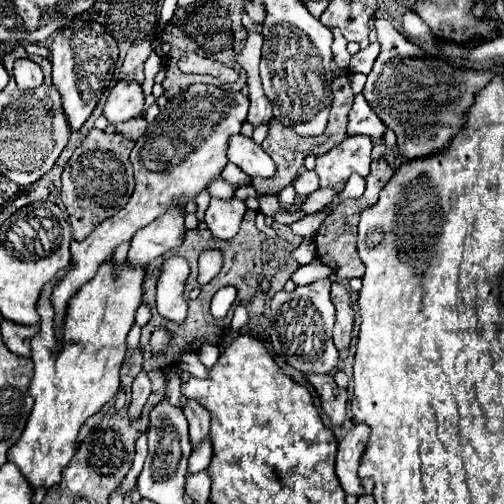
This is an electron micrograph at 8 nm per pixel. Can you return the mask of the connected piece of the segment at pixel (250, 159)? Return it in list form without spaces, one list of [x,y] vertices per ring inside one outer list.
[[[241,134],[231,136],[229,148],[227,148],[227,158],[229,162],[237,164],[243,172],[249,176],[273,176],[275,174],[275,164],[273,160],[257,146],[251,138],[245,138]]]

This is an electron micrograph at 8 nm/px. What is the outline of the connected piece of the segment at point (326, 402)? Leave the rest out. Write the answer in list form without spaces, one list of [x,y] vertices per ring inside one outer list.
[[[319,374],[319,376],[307,376],[307,382],[317,390],[323,412],[331,418],[335,426],[341,426],[347,414],[347,390],[339,388],[331,374]]]

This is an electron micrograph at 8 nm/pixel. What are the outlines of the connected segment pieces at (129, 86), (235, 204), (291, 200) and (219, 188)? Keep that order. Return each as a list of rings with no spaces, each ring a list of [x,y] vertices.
[[[117,82],[103,106],[103,116],[109,120],[109,124],[127,122],[141,114],[143,100],[145,96],[137,82]]]
[[[239,198],[231,200],[211,200],[203,222],[215,238],[229,240],[239,232],[239,224],[245,214],[245,204]]]
[[[291,184],[279,192],[279,202],[281,202],[283,210],[287,210],[287,208],[291,208],[295,204],[295,196],[297,194],[295,194],[294,187]]]
[[[221,176],[215,178],[215,180],[209,184],[207,190],[211,192],[213,198],[231,198],[231,196],[233,196],[233,186],[227,184]]]

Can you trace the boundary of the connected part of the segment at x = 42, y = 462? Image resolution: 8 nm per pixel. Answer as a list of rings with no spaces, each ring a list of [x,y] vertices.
[[[107,260],[99,268],[97,276],[83,284],[83,288],[69,300],[63,344],[57,344],[53,332],[51,290],[65,276],[65,272],[67,270],[61,270],[57,280],[47,284],[39,298],[37,310],[41,316],[41,330],[31,340],[35,376],[29,386],[29,394],[35,398],[35,404],[21,438],[9,448],[7,456],[7,460],[21,470],[33,490],[49,490],[61,484],[63,468],[67,468],[77,452],[79,428],[117,394],[121,386],[119,368],[125,358],[125,336],[135,322],[135,310],[139,308],[143,296],[141,282],[145,270],[133,268],[125,262],[117,280],[113,280],[115,266]]]

